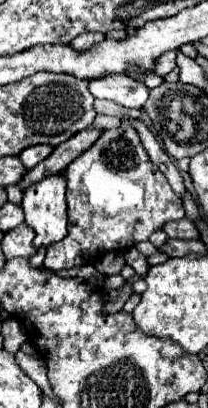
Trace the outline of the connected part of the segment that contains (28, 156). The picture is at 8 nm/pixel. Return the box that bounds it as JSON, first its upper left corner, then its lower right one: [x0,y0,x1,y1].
[18,145,52,169]

